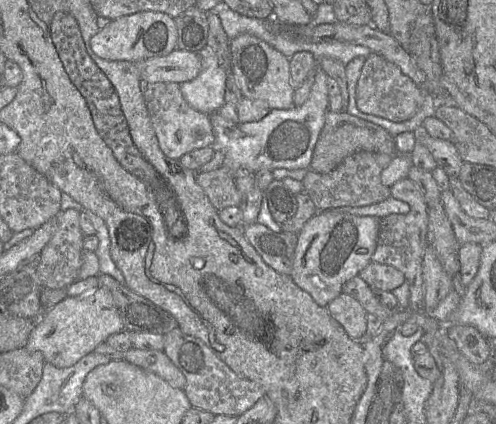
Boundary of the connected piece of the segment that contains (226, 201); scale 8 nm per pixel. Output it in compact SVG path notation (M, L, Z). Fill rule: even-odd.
M224 166L209 172L196 172L196 179L216 210L239 206L240 195L235 181Z

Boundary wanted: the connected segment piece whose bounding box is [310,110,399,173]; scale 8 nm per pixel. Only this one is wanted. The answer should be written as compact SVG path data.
M347 111L332 112L325 115L325 124L315 145L310 168L318 173L328 173L346 157L358 152L370 151L398 155L394 137L383 127L349 114Z

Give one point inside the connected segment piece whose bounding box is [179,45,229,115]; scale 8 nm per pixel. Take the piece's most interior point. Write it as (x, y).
(205, 93)

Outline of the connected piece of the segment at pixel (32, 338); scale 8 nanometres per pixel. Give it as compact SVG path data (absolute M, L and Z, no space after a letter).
M97 287L78 297L66 297L50 309L45 309L29 335L25 348L41 352L45 362L67 368L93 352L113 334L124 330L124 324L114 304L111 292Z

